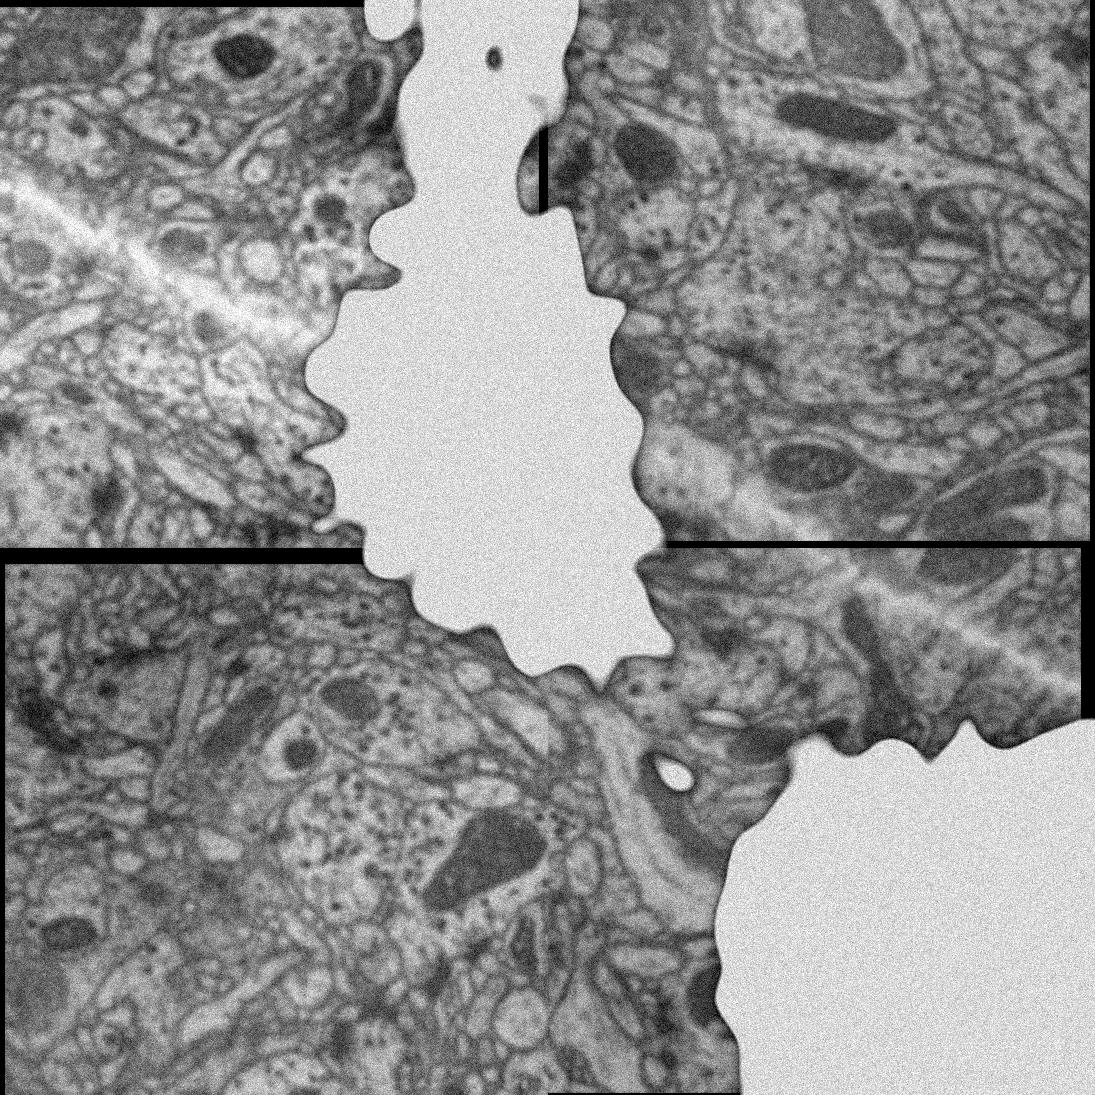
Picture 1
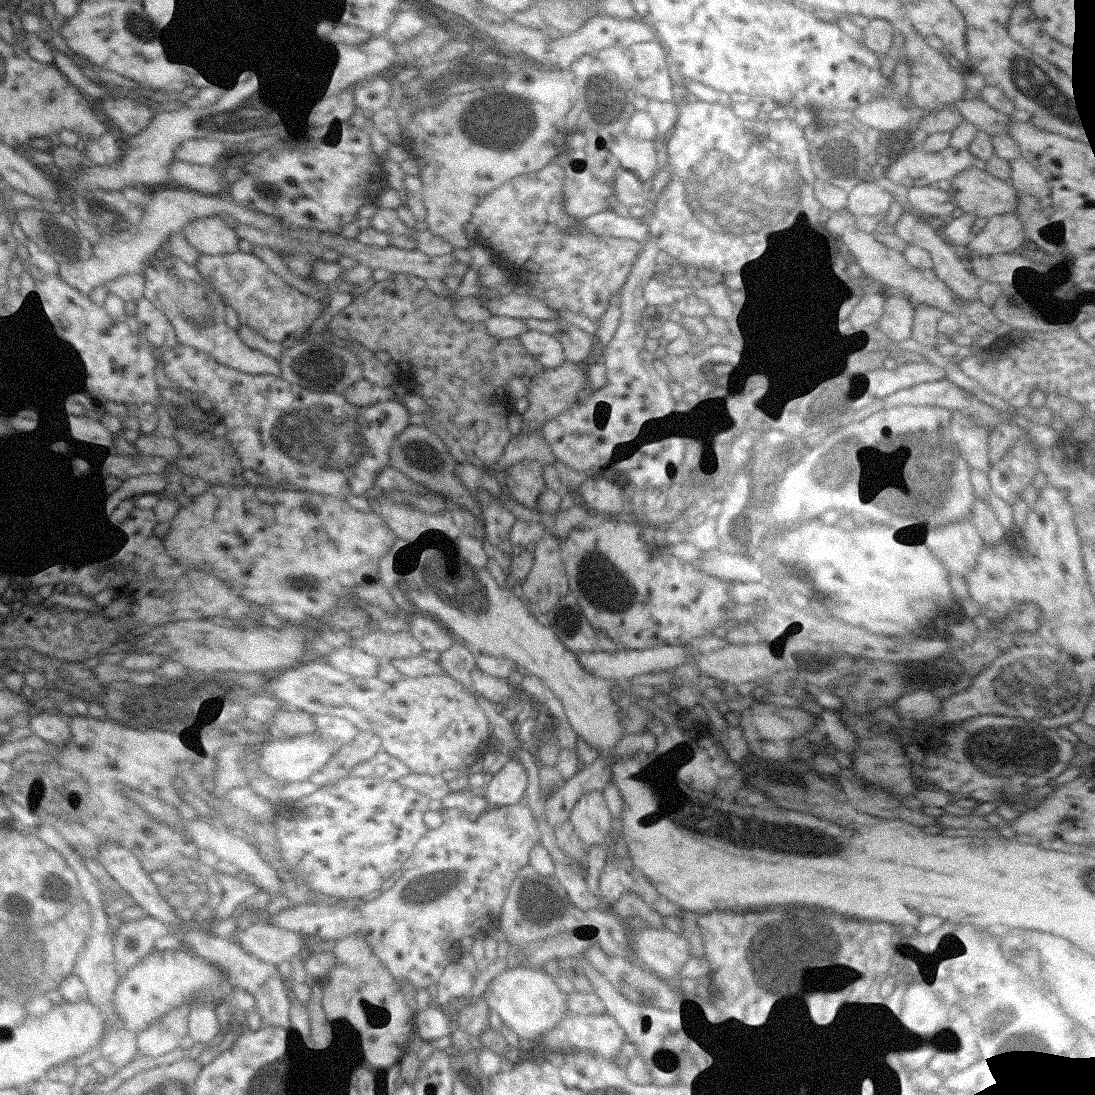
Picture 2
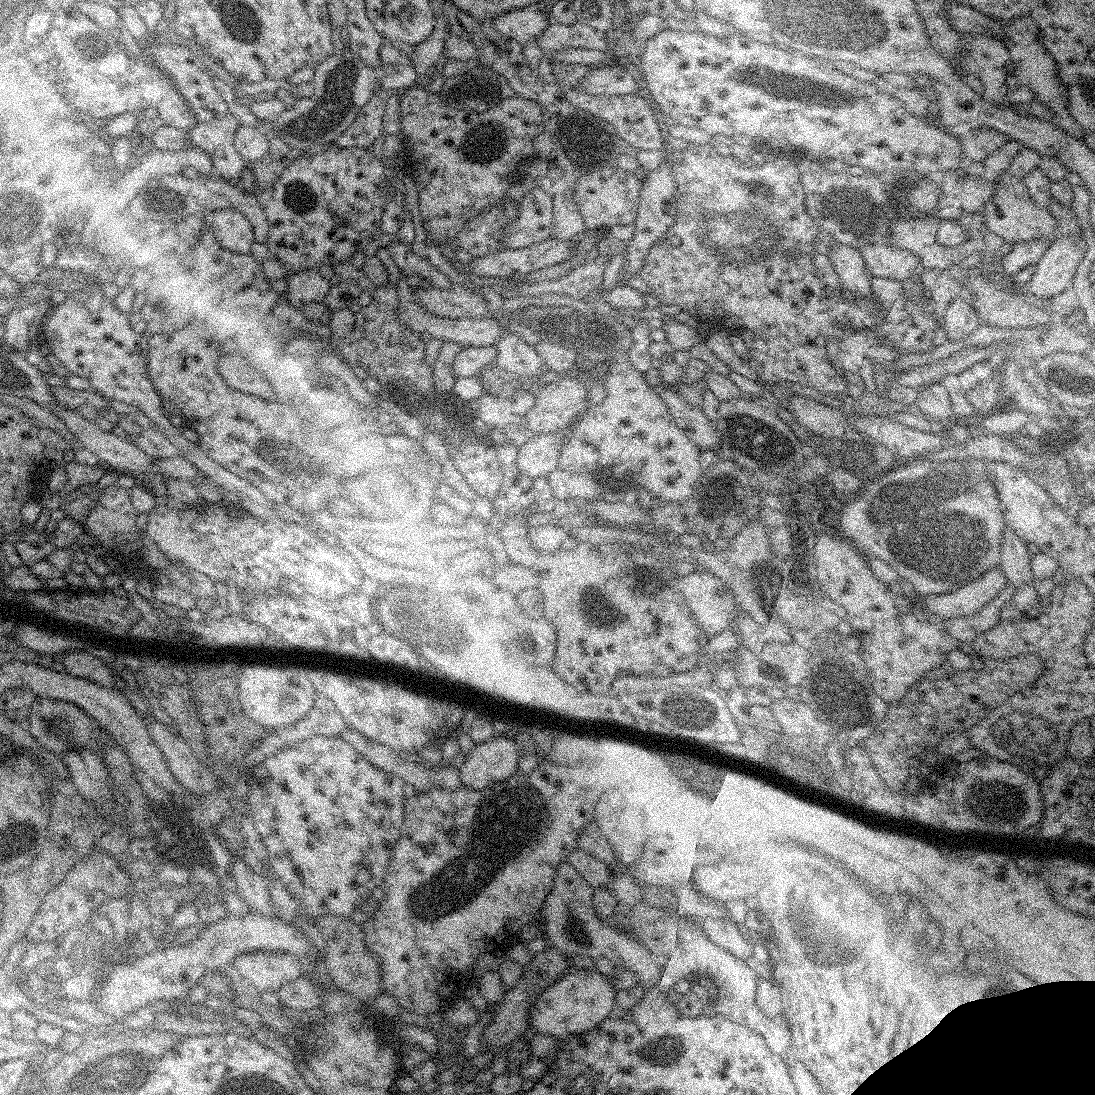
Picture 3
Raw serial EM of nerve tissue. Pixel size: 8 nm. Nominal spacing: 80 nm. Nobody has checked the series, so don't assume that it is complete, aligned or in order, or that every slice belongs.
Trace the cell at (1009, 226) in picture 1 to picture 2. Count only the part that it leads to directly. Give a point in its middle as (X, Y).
(990, 198)

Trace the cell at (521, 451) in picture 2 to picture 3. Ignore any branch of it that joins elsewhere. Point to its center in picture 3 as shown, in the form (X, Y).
(538, 456)

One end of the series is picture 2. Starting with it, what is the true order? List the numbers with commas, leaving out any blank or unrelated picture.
2, 3, 1

